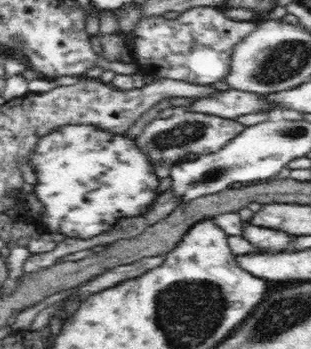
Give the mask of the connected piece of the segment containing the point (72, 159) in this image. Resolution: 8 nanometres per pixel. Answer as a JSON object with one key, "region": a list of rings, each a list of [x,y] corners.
{"region":[[[65,124],[37,138],[31,152],[28,163],[36,176],[33,195],[43,208],[37,218],[25,209],[24,220],[36,226],[37,232],[58,232],[65,238],[90,239],[106,233],[120,218],[145,214],[159,195],[160,179],[152,169],[153,163],[136,146],[136,138],[129,138],[125,132],[111,132],[92,124]]]}

